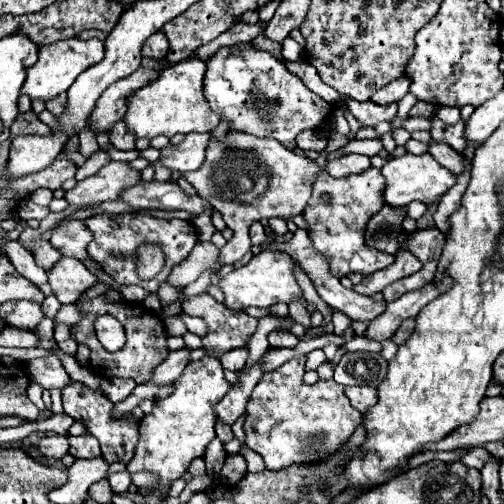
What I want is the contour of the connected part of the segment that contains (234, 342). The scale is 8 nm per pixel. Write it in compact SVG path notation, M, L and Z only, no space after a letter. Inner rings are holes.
M206 292L184 300L182 310L184 314L198 316L208 324L208 334L202 338L202 344L212 358L220 358L230 350L246 346L258 326L256 318L246 312L230 312Z

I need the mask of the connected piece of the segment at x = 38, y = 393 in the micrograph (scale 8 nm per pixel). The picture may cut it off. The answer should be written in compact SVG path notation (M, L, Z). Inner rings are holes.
M32 382L30 388L28 388L28 398L30 398L30 400L44 412L46 406L44 406L44 402L42 402L42 392L44 392L44 390L42 390L40 384L36 384L36 382Z

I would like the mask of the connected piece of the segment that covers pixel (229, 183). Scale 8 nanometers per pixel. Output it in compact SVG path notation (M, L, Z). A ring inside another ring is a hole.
M228 132L222 142L212 138L206 164L196 172L186 172L184 178L196 188L202 198L208 198L208 202L218 212L222 212L226 226L234 232L232 240L220 250L220 264L216 264L216 268L236 264L250 250L248 228L254 222L268 220L272 216L294 218L302 214L310 200L312 182L318 172L320 168L314 160L284 148L278 140L272 138L256 138L252 134L244 136L242 132ZM228 144L234 144L234 148L242 152L250 152L254 156L254 162L246 164L246 170L230 170Z

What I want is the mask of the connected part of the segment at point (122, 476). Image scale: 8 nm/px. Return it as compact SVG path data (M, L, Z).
M128 470L114 472L108 476L108 482L110 482L110 488L114 494L124 494L128 490L128 486L132 484L132 474Z

